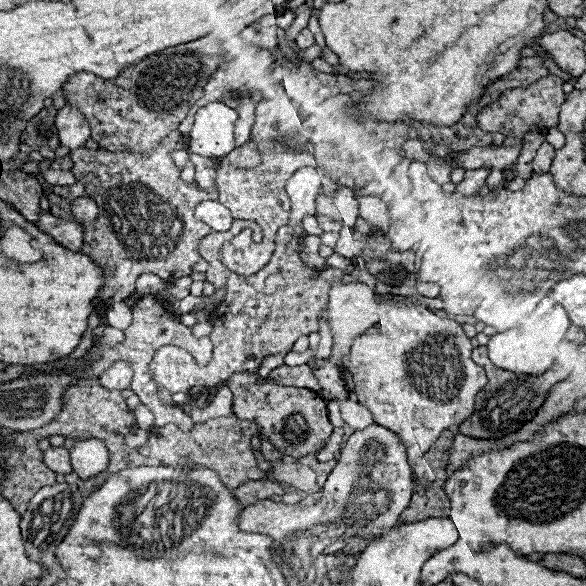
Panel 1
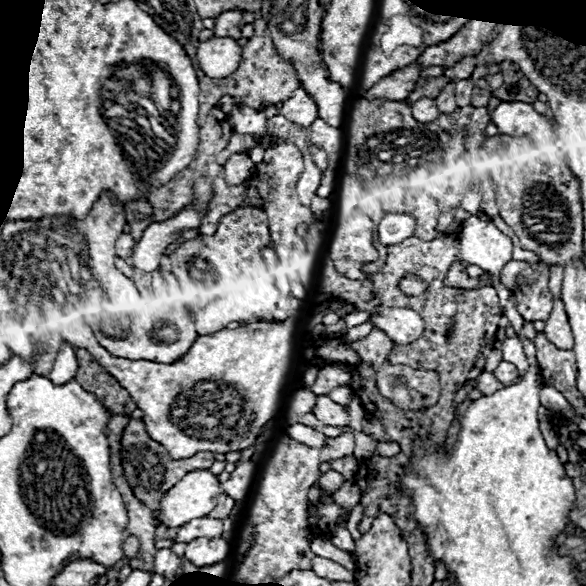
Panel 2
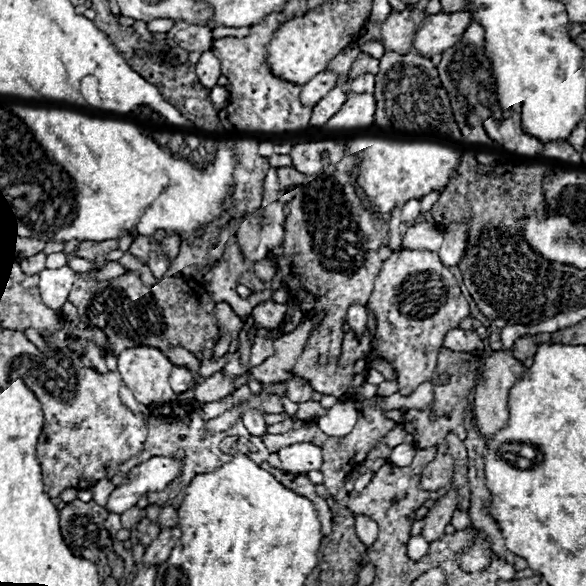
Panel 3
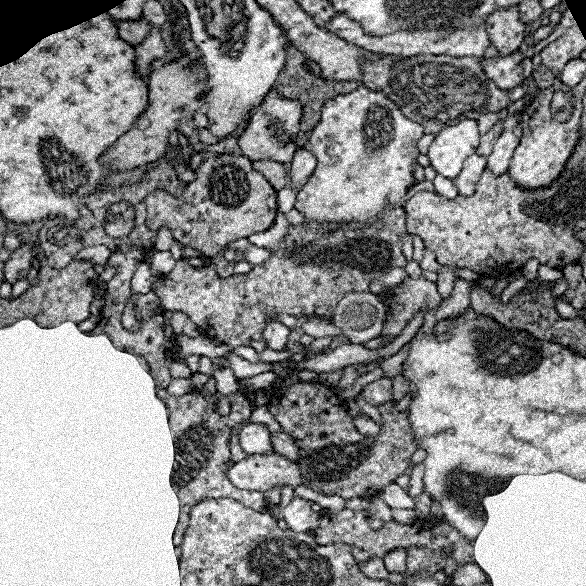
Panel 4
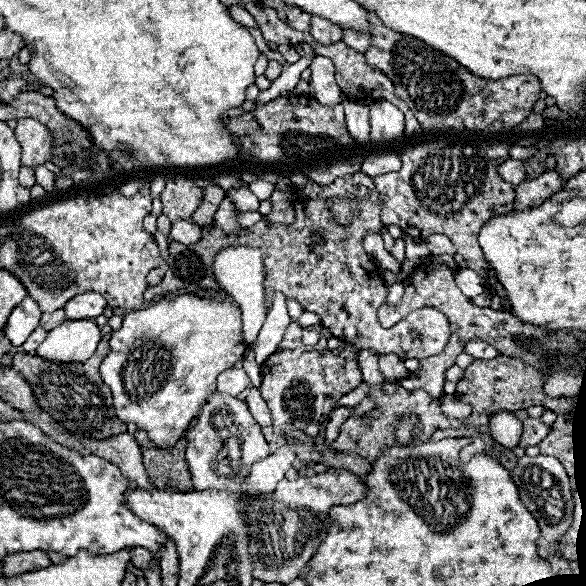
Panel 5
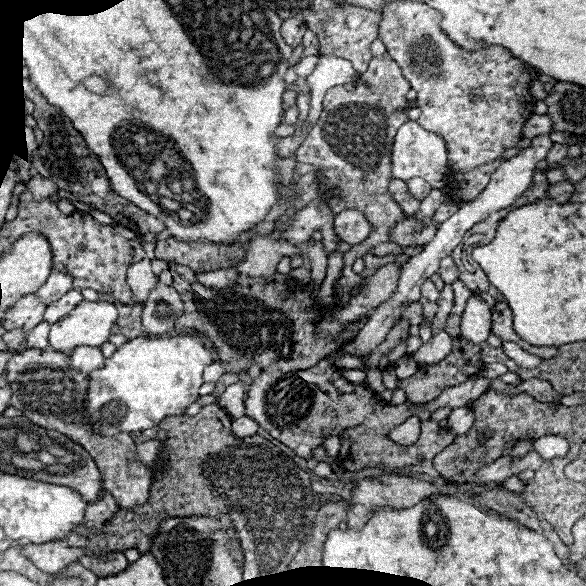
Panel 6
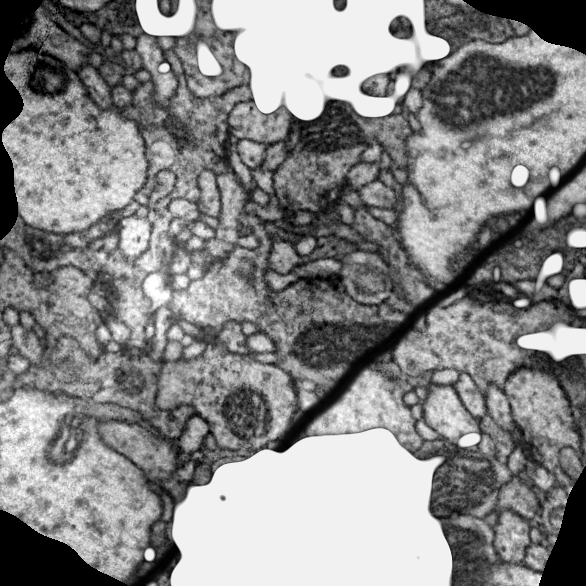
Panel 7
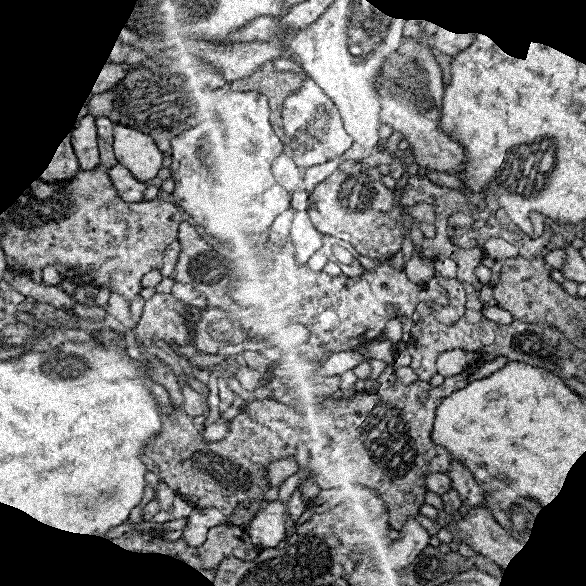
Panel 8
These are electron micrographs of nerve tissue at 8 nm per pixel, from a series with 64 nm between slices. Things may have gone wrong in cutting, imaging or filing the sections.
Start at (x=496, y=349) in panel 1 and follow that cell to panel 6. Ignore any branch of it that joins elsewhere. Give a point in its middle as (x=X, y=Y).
(x=88, y=326)

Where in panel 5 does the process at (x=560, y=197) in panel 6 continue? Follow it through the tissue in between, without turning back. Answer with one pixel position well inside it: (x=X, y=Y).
(x=514, y=171)

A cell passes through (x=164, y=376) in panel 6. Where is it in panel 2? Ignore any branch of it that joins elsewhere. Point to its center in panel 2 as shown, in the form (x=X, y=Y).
(x=215, y=400)

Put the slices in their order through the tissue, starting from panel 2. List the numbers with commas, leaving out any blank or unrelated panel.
2, 1, 5, 8, 4, 7, 3, 6

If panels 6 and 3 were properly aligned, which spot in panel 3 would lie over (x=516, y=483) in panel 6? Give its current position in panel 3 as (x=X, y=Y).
(x=461, y=516)

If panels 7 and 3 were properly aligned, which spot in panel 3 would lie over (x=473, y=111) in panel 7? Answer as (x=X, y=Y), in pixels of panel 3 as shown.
(x=50, y=183)

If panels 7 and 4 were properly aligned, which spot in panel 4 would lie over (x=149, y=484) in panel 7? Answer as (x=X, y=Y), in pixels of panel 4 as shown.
(x=132, y=117)

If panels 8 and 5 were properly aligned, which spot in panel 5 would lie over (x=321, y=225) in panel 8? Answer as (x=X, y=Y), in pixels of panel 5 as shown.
(x=283, y=353)

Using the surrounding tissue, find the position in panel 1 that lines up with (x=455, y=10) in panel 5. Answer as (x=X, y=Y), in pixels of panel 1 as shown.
(x=143, y=15)

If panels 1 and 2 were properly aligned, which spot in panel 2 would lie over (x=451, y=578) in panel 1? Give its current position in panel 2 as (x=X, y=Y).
(x=14, y=368)

